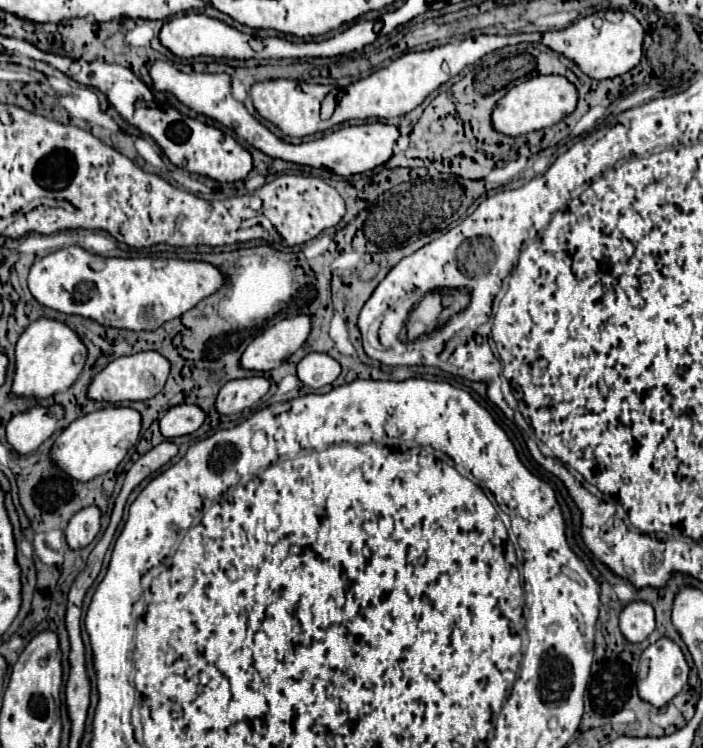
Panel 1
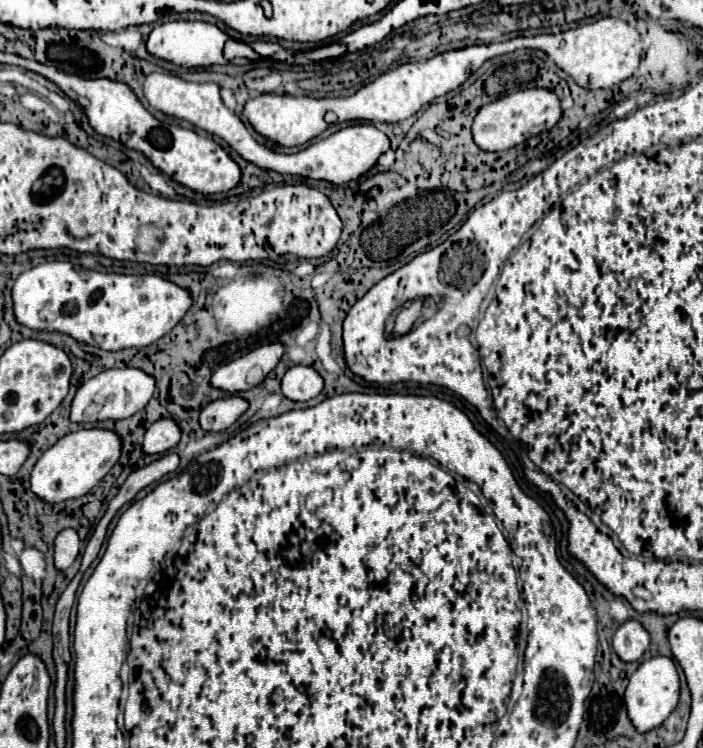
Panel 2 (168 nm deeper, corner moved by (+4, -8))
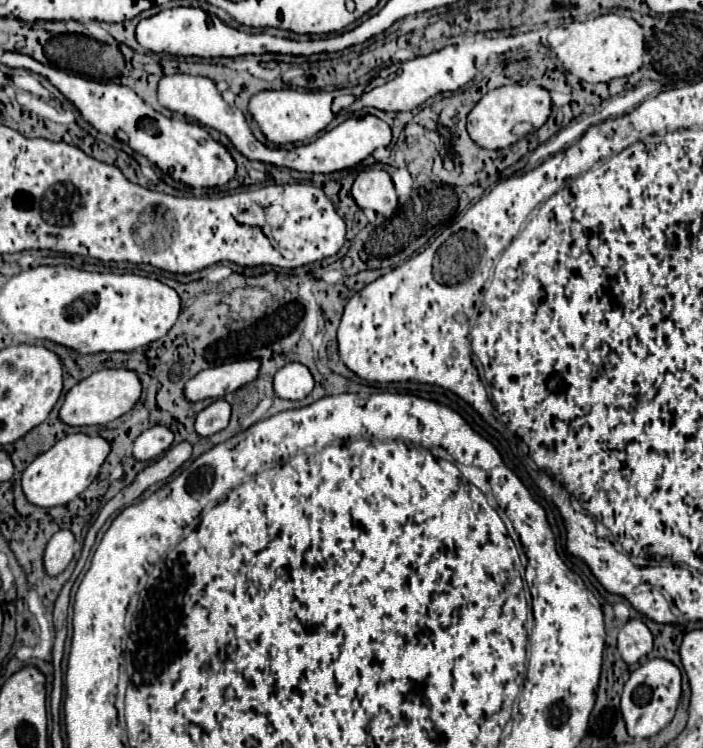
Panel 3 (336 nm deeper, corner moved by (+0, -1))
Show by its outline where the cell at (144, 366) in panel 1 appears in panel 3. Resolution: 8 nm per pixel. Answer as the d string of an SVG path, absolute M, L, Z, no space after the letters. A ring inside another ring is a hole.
M128 369L96 371L90 377L78 381L66 393L62 407L58 411L58 419L70 427L92 427L92 425L110 423L134 407L134 403L140 397L140 391L142 391L142 385L140 385L140 379L134 371L128 371Z

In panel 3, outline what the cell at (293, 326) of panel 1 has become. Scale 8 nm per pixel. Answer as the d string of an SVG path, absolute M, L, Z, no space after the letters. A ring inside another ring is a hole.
M258 359L236 361L204 369L184 385L184 399L190 403L204 399L222 399L224 395L234 393L238 387L254 381L258 369L260 369Z

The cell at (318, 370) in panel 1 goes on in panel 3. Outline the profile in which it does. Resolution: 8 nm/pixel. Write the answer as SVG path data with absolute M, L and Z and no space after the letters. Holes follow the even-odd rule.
M288 363L274 375L274 393L280 399L304 399L314 389L314 377L302 363Z

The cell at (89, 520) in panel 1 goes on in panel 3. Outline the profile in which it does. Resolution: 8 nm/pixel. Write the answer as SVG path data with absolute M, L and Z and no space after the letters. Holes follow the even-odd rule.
M62 529L52 535L44 551L44 569L50 577L60 575L74 557L74 535L68 529Z

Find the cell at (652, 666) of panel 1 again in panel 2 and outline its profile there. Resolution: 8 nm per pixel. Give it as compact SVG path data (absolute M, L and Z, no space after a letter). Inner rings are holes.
M654 656L650 660L644 660L638 666L638 670L630 676L630 682L628 682L628 688L624 694L628 716L630 716L632 724L636 726L636 730L648 732L648 730L660 726L670 716L670 712L676 708L678 694L680 694L680 678L678 678L674 660L666 658L666 656Z

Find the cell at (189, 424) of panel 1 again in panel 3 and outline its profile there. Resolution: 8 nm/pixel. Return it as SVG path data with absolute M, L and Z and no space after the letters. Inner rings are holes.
M154 425L150 429L146 429L132 447L132 457L136 461L150 461L158 455L162 455L174 441L174 435L168 427L162 425Z

